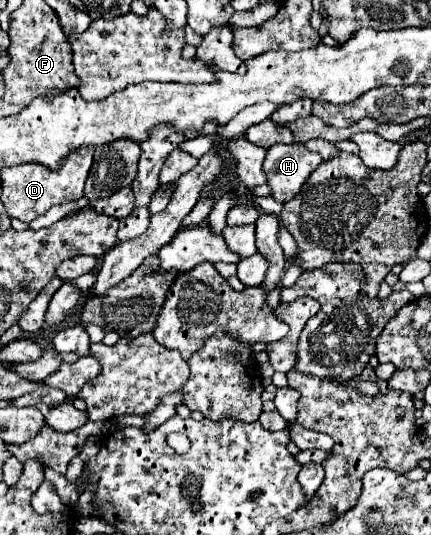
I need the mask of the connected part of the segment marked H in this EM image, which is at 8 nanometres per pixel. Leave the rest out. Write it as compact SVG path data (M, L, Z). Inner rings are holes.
M301 143L273 145L265 157L265 173L273 191L271 195L281 203L291 201L321 163L321 155L309 151Z

